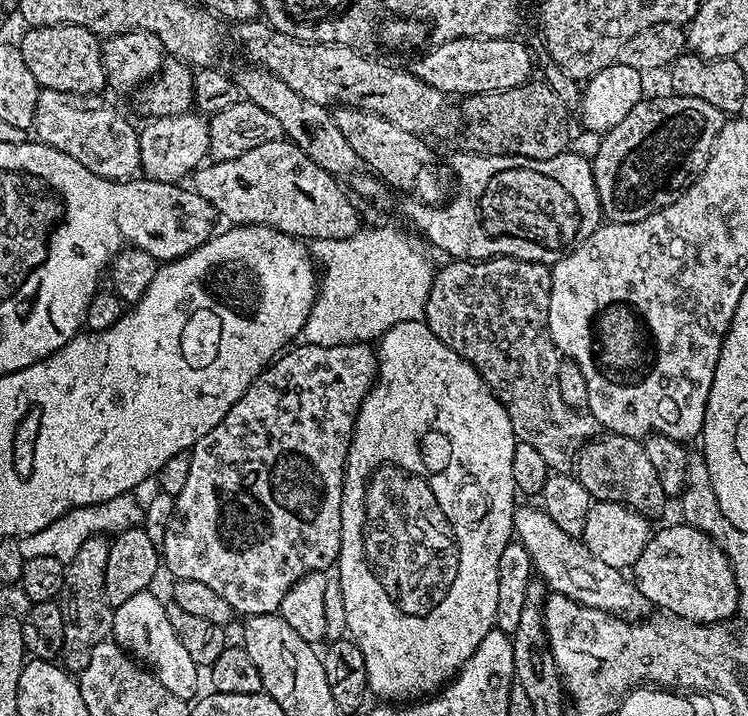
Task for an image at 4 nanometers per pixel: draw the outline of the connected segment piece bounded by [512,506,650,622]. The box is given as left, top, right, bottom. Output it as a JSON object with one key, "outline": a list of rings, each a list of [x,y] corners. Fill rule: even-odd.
{"outline":[[[517,507],[512,513],[512,526],[515,539],[522,546],[526,546],[526,550],[530,554],[535,573],[555,595],[565,596],[582,606],[590,606],[594,610],[608,612],[611,616],[622,616],[633,622],[639,621],[641,618],[649,615],[649,602],[637,590],[635,583],[629,577],[627,580],[624,577],[627,575],[621,569],[615,568],[614,566],[606,566],[606,562],[601,562],[599,558],[594,558],[594,554],[590,554],[590,550],[585,546],[583,539],[566,534],[566,530],[561,530],[554,523],[554,518],[550,518],[550,514],[544,512],[543,507]]]}

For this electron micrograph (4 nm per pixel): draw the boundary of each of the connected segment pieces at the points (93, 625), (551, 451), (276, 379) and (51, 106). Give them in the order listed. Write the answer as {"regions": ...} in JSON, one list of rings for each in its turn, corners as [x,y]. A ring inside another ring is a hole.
{"regions":[[[[107,535],[91,536],[82,544],[78,554],[64,566],[64,590],[62,607],[64,614],[65,640],[59,659],[69,674],[78,674],[86,670],[90,663],[90,654],[96,644],[112,636],[113,607],[104,593],[106,578],[106,558],[110,558],[110,540]]],[[[493,256],[490,260],[452,258],[447,263],[441,272],[439,269],[432,277],[430,294],[426,298],[424,323],[439,340],[446,342],[446,346],[450,346],[475,366],[480,377],[502,402],[506,414],[510,414],[510,426],[514,426],[517,441],[534,446],[534,450],[542,454],[546,466],[553,473],[571,473],[576,453],[596,440],[592,432],[598,437],[601,434],[596,430],[598,418],[594,418],[587,410],[566,406],[566,402],[562,402],[562,390],[558,390],[558,366],[562,357],[548,329],[551,267],[509,256]],[[576,420],[588,420],[588,424],[580,424],[580,428],[588,432],[588,440],[585,436],[576,436],[576,428],[568,428],[568,432],[564,432],[564,424],[576,424]]],[[[303,342],[289,347],[276,357],[260,377],[230,406],[230,414],[210,430],[210,434],[198,441],[190,449],[190,475],[182,494],[175,496],[176,509],[168,523],[166,538],[162,545],[162,564],[173,572],[176,580],[202,582],[222,594],[230,602],[233,613],[241,617],[261,616],[271,612],[279,613],[282,598],[303,576],[311,572],[324,572],[331,569],[340,559],[342,546],[342,486],[344,485],[344,459],[348,456],[348,447],[352,441],[352,431],[356,429],[356,415],[360,412],[366,394],[376,383],[378,356],[373,345],[368,342],[353,342],[338,346],[314,346]]],[[[41,89],[32,132],[36,134],[35,139],[39,143],[70,154],[75,161],[82,162],[91,173],[98,174],[99,177],[107,180],[122,182],[131,179],[140,169],[140,135],[137,127],[133,127],[129,120],[104,98],[98,94],[76,95],[70,94],[69,91]]]]}

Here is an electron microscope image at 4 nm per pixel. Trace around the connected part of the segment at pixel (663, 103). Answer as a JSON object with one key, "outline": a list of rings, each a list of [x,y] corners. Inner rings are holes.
{"outline":[[[667,95],[656,96],[653,100],[640,99],[622,122],[609,132],[603,133],[598,154],[591,162],[594,184],[600,199],[600,210],[605,221],[629,224],[642,222],[642,218],[650,218],[650,214],[670,206],[670,202],[677,200],[692,185],[693,180],[699,176],[712,157],[726,113],[718,110],[718,106],[710,106],[710,102],[702,98]]]}

